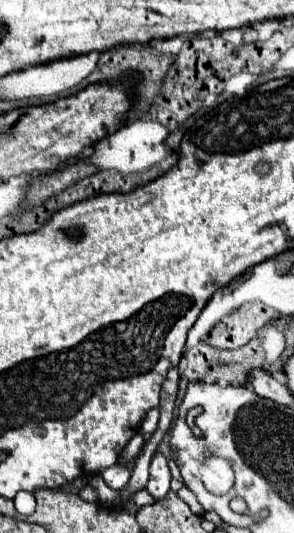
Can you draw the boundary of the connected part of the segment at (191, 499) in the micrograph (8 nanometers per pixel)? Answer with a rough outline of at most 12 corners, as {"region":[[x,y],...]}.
{"region":[[185,486],[179,490],[183,498],[192,512],[203,516],[205,510],[197,502],[197,496],[187,490]]}

